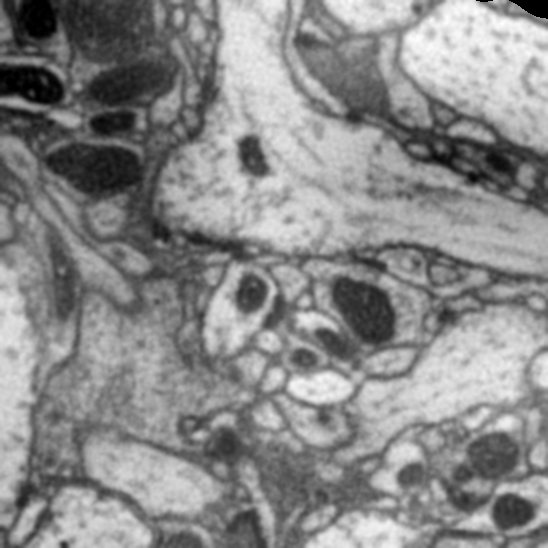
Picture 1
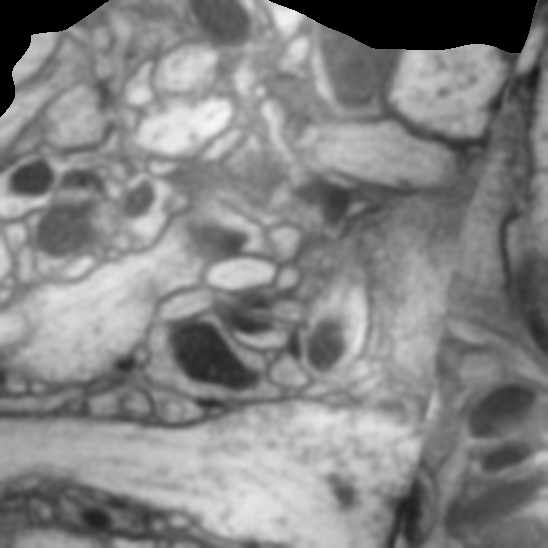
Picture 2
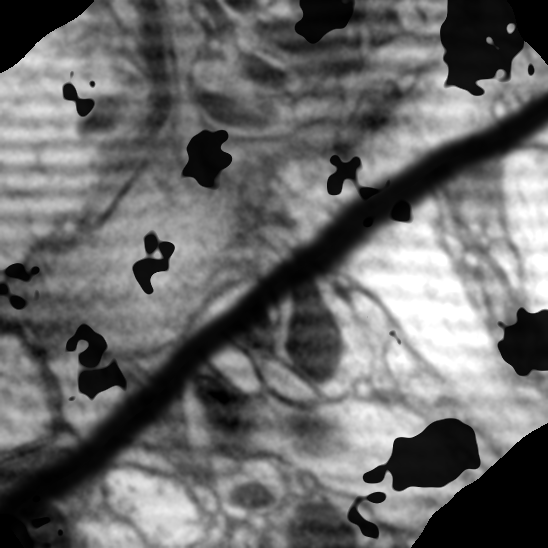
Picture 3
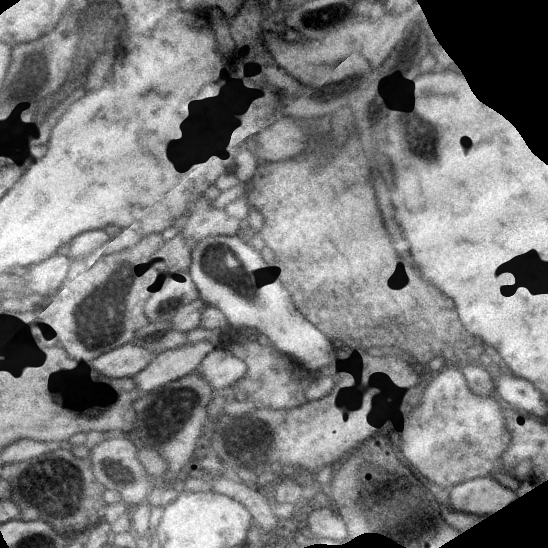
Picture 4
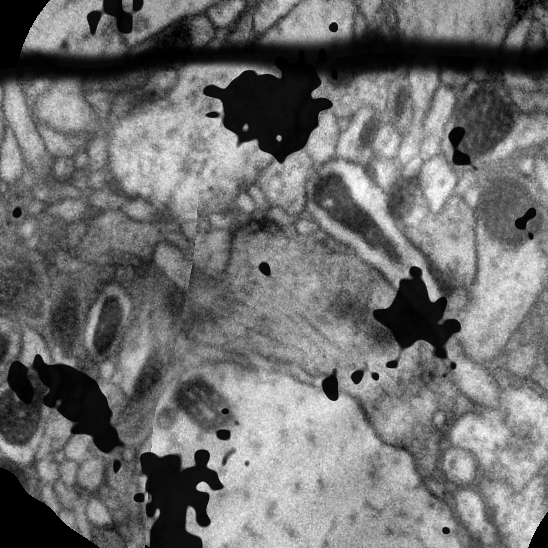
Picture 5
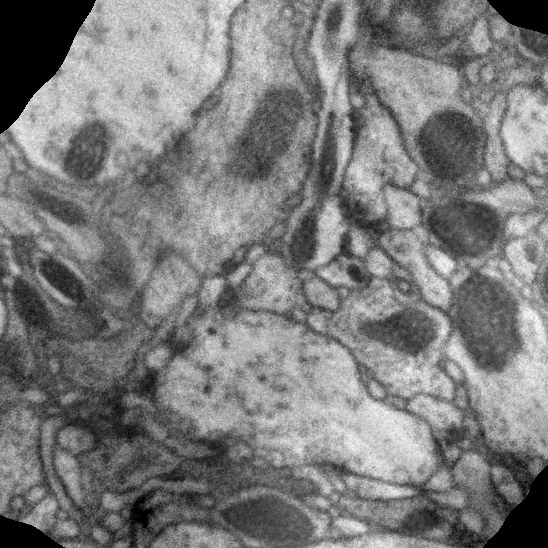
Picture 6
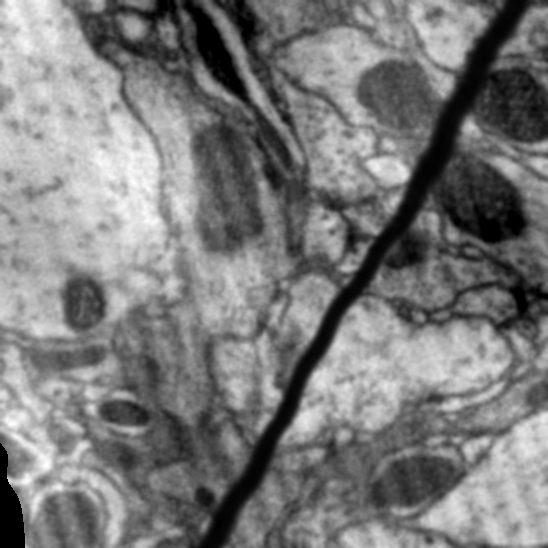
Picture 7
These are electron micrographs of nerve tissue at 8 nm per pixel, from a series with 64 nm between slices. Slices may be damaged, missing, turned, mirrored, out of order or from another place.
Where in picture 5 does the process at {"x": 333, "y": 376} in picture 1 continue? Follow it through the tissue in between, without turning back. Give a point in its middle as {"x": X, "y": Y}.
{"x": 444, "y": 100}

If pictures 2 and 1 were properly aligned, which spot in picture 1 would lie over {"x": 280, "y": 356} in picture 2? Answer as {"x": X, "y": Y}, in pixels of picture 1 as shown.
{"x": 295, "y": 299}

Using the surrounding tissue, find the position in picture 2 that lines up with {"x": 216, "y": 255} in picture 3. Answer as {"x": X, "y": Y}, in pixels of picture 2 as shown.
{"x": 390, "y": 339}

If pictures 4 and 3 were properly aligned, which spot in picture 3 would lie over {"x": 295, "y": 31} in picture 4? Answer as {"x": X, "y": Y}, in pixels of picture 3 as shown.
{"x": 284, "y": 96}

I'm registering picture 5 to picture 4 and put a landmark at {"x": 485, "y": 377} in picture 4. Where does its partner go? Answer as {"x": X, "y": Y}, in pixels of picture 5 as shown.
{"x": 453, "y": 471}

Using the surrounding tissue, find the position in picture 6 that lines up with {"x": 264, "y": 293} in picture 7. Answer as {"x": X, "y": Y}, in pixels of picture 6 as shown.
{"x": 239, "y": 249}

